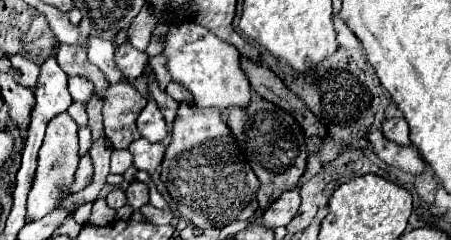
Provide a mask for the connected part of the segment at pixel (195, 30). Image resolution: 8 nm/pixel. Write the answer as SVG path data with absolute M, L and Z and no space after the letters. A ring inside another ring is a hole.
M182 21L170 27L164 39L164 51L168 57L168 71L174 81L182 83L194 97L196 107L248 107L252 89L246 73L240 67L240 55L232 43L222 41L198 23Z

